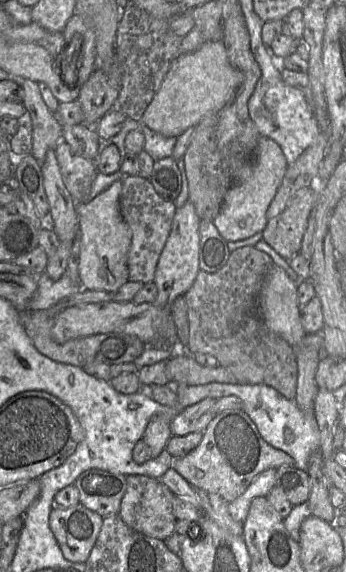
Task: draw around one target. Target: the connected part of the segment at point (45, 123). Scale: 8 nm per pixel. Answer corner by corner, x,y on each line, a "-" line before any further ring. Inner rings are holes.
24,79
18,84
23,89
22,103
30,115
33,125
30,155
42,164
45,161
46,153
51,149
54,150
63,139
63,124
58,116
52,113
45,104
38,82

